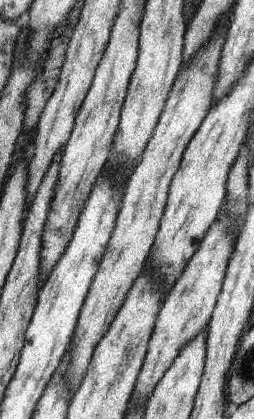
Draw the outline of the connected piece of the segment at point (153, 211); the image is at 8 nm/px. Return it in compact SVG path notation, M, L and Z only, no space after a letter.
M230 16L225 17L209 43L197 51L189 63L183 64L175 78L152 138L149 138L140 160L125 184L114 230L80 309L71 346L64 356L64 360L67 358L69 363L62 364L67 387L72 397L88 370L96 345L108 332L128 291L145 268L147 256L151 251L167 204L170 183L180 166L183 152L190 139L196 134L208 111L212 108L213 88L229 18Z

